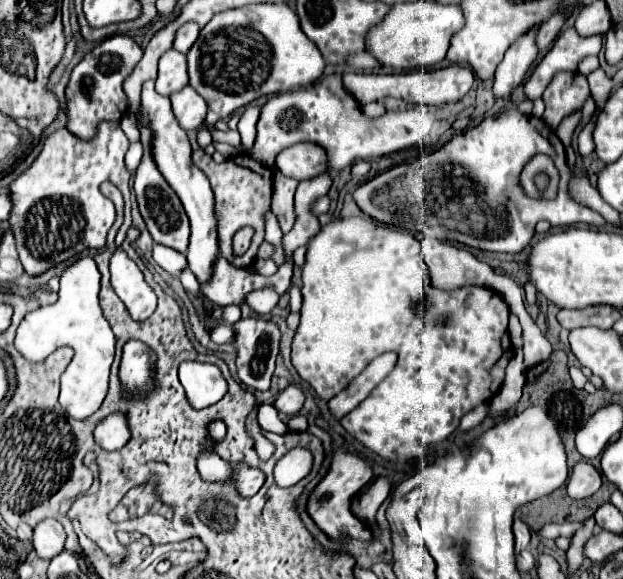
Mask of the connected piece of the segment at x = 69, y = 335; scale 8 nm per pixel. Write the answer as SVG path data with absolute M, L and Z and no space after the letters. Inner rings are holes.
M92 256L76 260L60 276L60 298L52 306L30 312L18 326L16 348L30 360L44 360L60 346L72 346L74 358L60 379L59 403L74 420L86 420L92 416L106 398L110 364L114 360L114 332L102 316L99 305L101 275Z

